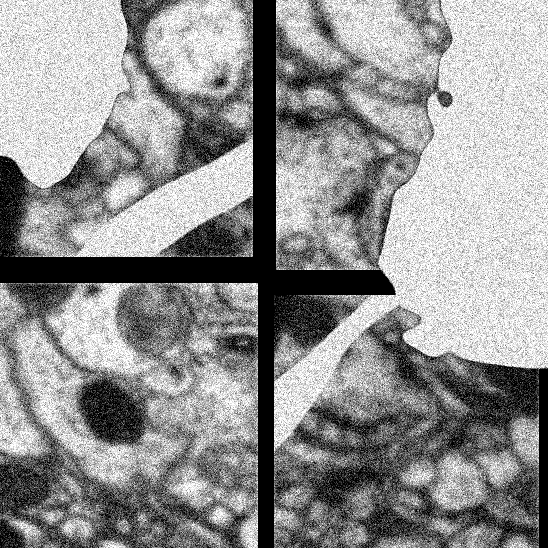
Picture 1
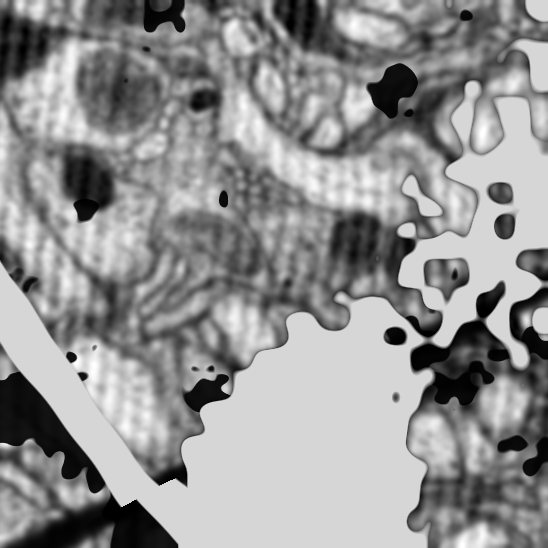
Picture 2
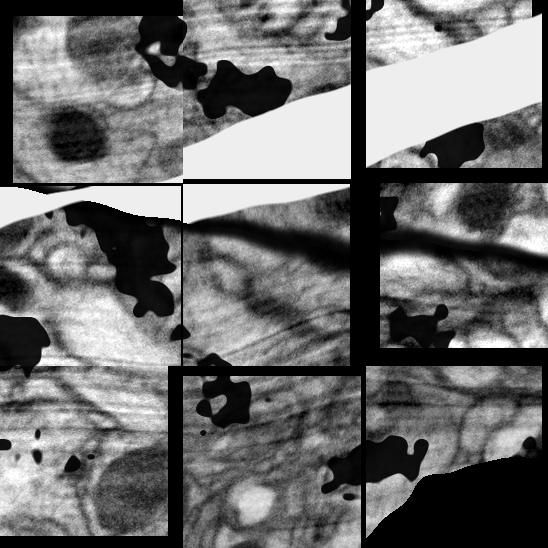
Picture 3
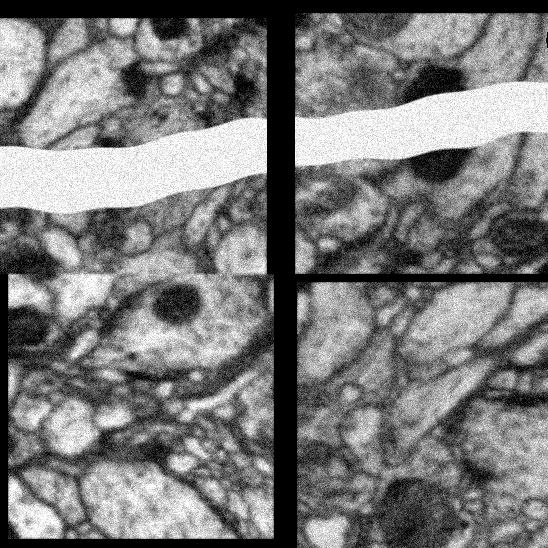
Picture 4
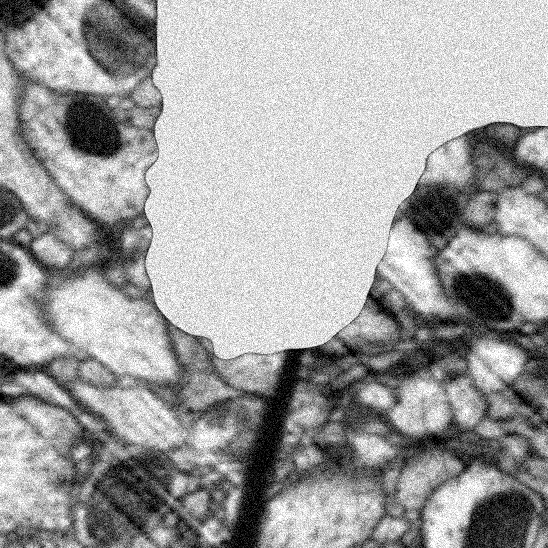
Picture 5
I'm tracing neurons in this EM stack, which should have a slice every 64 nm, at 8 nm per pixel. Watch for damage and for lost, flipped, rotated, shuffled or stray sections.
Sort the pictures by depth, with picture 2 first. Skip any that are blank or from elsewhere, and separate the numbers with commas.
2, 5, 3, 1, 4

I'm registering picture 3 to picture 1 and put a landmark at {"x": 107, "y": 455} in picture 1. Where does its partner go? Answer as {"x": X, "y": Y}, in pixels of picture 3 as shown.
{"x": 69, "y": 173}

